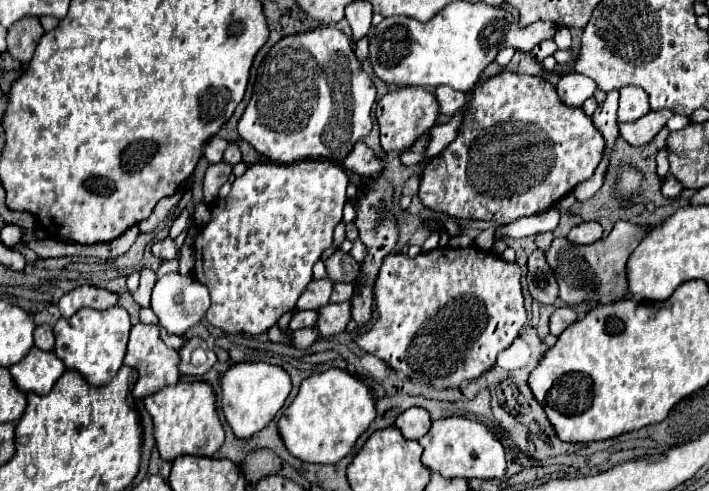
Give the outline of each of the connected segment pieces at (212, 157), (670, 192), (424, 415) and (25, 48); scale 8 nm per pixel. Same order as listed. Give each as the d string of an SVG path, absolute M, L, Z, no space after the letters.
M219 136L211 138L211 140L209 140L209 144L205 146L205 158L207 158L211 164L221 162L223 152L225 152L225 148L227 148L227 146L229 146L229 142L227 142L227 140L223 140L223 138L219 138Z
M665 176L663 178L663 184L661 184L661 194L665 194L667 198L675 198L675 196L679 196L681 194L681 184L677 182L677 178L673 178L673 176Z
M409 408L397 416L395 426L401 430L401 434L407 440L419 440L429 432L431 418L429 418L429 412L423 408Z
M21 18L17 20L7 34L7 50L9 54L27 64L31 56L35 54L35 46L39 44L39 38L43 34L43 26L39 24L39 18Z

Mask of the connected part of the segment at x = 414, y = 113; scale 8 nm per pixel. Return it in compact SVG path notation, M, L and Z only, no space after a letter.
M405 86L405 88L395 88L391 92L387 92L375 108L375 116L381 128L381 146L385 152L403 152L409 146L413 146L413 142L423 136L425 132L429 132L435 126L439 114L439 106L437 106L437 98L431 90L421 88L421 86Z

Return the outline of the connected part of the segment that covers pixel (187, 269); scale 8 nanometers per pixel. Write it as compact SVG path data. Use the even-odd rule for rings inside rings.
M183 244L179 248L179 274L191 274L193 272L193 248L191 244Z

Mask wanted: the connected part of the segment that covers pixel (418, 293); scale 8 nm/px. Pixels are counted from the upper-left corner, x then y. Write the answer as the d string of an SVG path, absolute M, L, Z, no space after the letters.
M439 246L431 252L421 252L415 258L407 254L389 254L383 260L375 284L375 306L379 318L363 334L355 336L355 344L385 360L393 370L403 372L413 382L433 388L459 388L465 382L479 378L495 366L497 354L511 346L521 332L527 312L521 294L521 270L515 262L505 262L501 256L481 248L451 248Z

